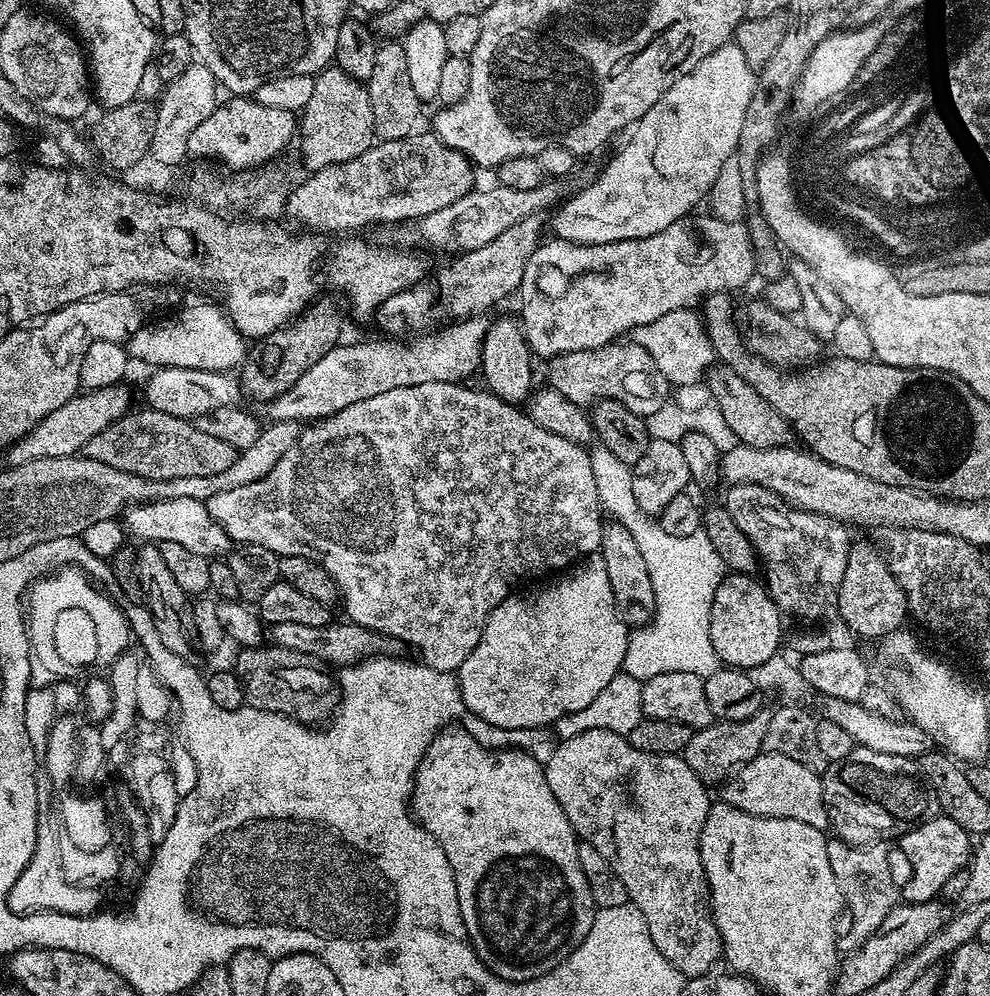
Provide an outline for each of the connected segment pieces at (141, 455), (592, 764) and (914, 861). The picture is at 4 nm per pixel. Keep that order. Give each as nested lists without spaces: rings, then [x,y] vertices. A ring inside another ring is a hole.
[[[141,407],[141,412],[128,410],[123,417],[116,419],[86,442],[83,455],[94,458],[98,462],[106,462],[106,466],[114,466],[118,470],[126,470],[130,474],[138,474],[147,480],[169,480],[170,478],[186,478],[187,476],[217,476],[230,465],[237,463],[238,449],[230,441],[223,441],[200,430],[196,422],[183,420],[174,414],[159,412],[153,408]]]
[[[590,729],[584,733],[575,734],[574,737],[561,739],[557,743],[556,749],[552,751],[552,757],[544,764],[544,777],[554,794],[554,798],[558,798],[558,806],[562,806],[562,810],[577,837],[583,843],[594,846],[594,850],[598,850],[598,854],[602,854],[602,858],[606,858],[606,862],[610,862],[614,874],[618,874],[618,878],[622,878],[622,886],[626,886],[626,894],[630,903],[639,910],[642,918],[646,918],[650,938],[654,942],[654,946],[658,946],[658,950],[666,958],[666,962],[673,964],[685,978],[706,976],[713,971],[719,965],[716,963],[721,963],[724,944],[720,940],[718,926],[712,920],[708,879],[704,877],[704,867],[700,858],[700,831],[702,826],[706,826],[706,818],[708,817],[709,789],[704,781],[698,778],[698,774],[694,774],[694,770],[690,770],[683,755],[646,754],[642,750],[634,750],[634,746],[630,746],[627,735],[612,733],[608,729]]]
[[[937,814],[931,820],[917,823],[900,840],[900,852],[908,859],[908,881],[903,881],[902,896],[907,903],[924,903],[941,895],[946,882],[965,871],[974,851],[973,837],[949,816]]]

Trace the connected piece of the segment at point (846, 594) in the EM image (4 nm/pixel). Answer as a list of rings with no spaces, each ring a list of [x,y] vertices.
[[[860,540],[851,545],[848,550],[848,561],[846,562],[846,574],[842,574],[842,586],[838,586],[838,606],[836,607],[839,619],[844,619],[844,624],[852,632],[857,632],[860,636],[865,636],[868,640],[879,641],[881,638],[888,636],[891,632],[897,631],[900,624],[905,619],[909,619],[910,613],[906,594],[902,586],[894,578],[890,570],[885,553],[880,552],[872,544]]]

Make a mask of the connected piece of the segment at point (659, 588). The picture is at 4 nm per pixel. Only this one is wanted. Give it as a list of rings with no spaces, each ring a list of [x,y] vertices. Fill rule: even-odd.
[[[597,443],[590,455],[601,509],[607,515],[609,512],[612,515],[609,517],[623,526],[634,542],[638,542],[638,550],[642,558],[646,558],[646,568],[659,609],[651,624],[631,633],[623,671],[641,682],[651,676],[671,672],[685,672],[701,678],[714,674],[722,662],[710,638],[710,622],[714,594],[726,575],[722,558],[703,530],[686,538],[674,538],[674,534],[663,532],[655,519],[645,516],[634,498],[631,467],[614,458],[604,444]],[[683,604],[688,604],[692,612],[671,612],[671,608],[680,608]]]

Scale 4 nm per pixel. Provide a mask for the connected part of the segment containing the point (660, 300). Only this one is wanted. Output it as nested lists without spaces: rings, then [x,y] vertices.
[[[705,214],[695,220],[695,215],[683,216],[674,226],[666,226],[658,234],[650,234],[650,238],[638,238],[637,240],[619,240],[618,242],[606,242],[605,244],[574,244],[571,240],[549,239],[550,242],[541,243],[534,250],[533,257],[526,264],[525,273],[522,274],[522,282],[518,289],[520,296],[520,316],[524,337],[528,340],[528,347],[532,349],[537,357],[551,358],[561,356],[574,350],[590,350],[603,344],[613,343],[623,332],[631,333],[638,326],[646,326],[654,322],[654,318],[662,318],[662,314],[670,314],[674,310],[685,306],[695,305],[701,298],[714,292],[735,293],[735,288],[740,288],[748,280],[748,259],[754,256],[754,249],[750,239],[747,223],[726,222],[719,220],[717,216]]]

